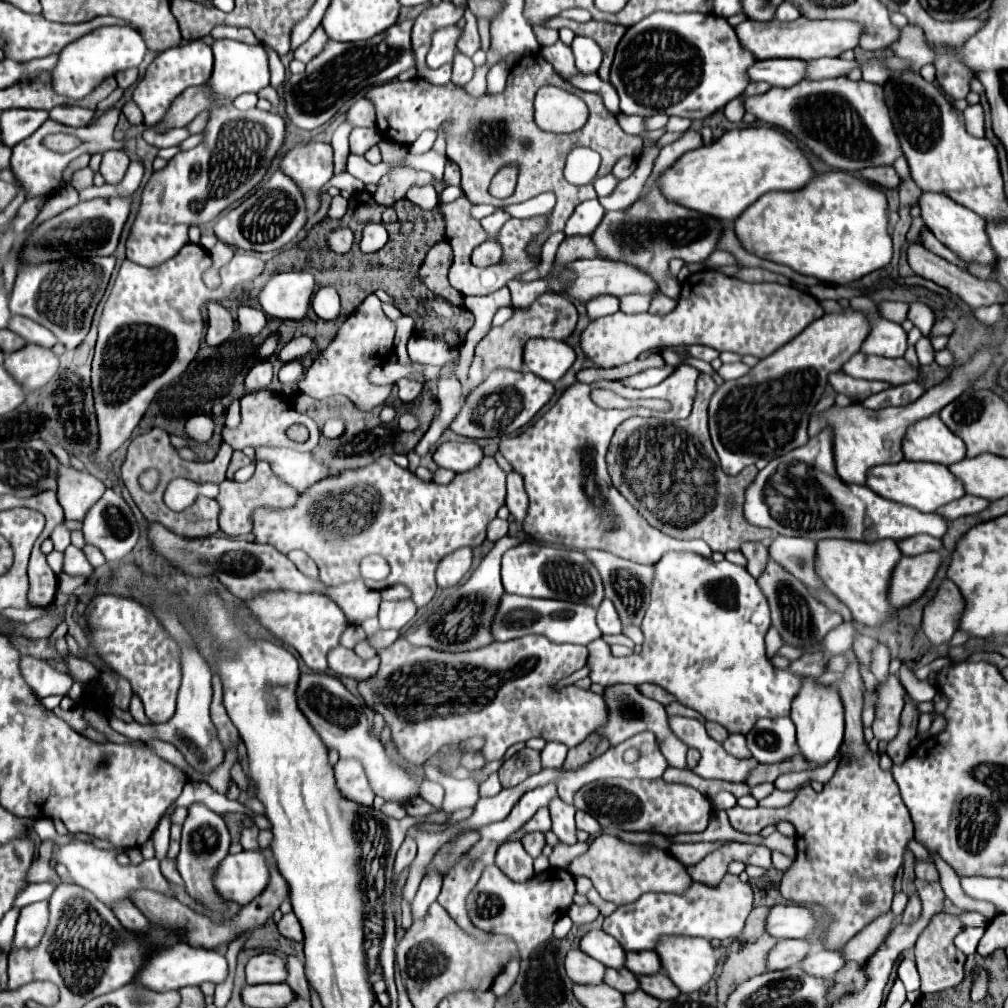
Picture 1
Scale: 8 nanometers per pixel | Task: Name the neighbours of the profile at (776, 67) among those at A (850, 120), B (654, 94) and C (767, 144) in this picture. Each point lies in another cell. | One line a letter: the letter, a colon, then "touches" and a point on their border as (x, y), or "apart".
A: touches (790, 85)
B: touches (748, 69)
C: apart

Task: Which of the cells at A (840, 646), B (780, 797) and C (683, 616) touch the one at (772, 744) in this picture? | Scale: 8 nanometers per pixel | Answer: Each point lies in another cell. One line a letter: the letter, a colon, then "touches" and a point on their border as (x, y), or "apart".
A: apart
B: apart
C: touches (752, 726)

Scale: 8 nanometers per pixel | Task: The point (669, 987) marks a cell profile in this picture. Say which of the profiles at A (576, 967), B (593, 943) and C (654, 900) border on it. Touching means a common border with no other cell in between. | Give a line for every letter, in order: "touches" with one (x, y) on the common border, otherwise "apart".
A: apart
B: apart
C: apart

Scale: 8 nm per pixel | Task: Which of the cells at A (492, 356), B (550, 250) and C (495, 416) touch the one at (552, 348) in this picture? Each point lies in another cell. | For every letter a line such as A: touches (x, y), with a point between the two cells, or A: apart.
A: touches (533, 338)
B: apart
C: touches (540, 377)

